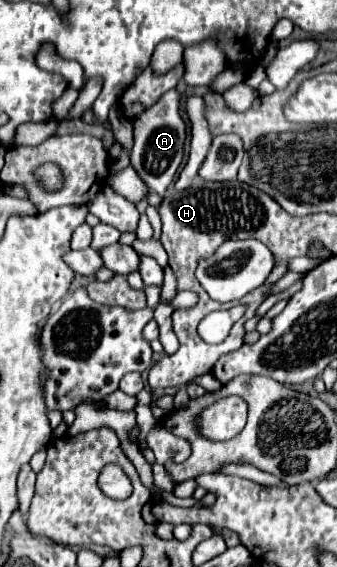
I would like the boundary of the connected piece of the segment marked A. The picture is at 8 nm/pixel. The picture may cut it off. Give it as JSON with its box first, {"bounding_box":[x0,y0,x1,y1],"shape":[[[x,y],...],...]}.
{"bounding_box":[131,89,187,195],"shape":[[[177,89],[167,91],[149,111],[139,115],[133,121],[133,137],[135,137],[135,145],[131,151],[133,169],[149,185],[151,191],[165,195],[165,189],[171,185],[185,153],[187,125],[181,117],[181,93]]]}

